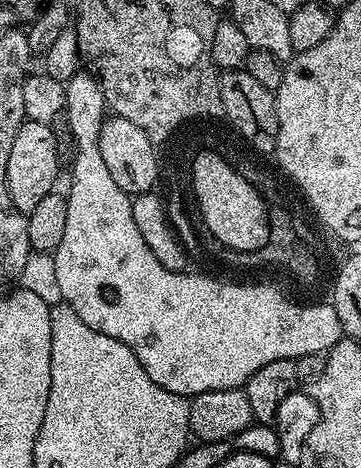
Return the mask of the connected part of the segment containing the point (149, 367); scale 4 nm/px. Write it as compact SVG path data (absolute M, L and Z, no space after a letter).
M77 71L65 84L67 108L75 111L71 116L71 132L79 149L71 164L71 193L65 197L65 234L53 254L62 303L69 305L85 326L109 334L109 338L117 338L117 342L125 342L157 386L184 398L209 390L243 388L247 380L253 378L261 366L269 366L269 362L296 361L303 355L330 352L345 336L341 318L337 318L337 310L330 302L290 309L279 297L265 294L265 290L227 289L212 280L191 280L191 276L171 276L171 272L163 272L161 262L157 262L153 250L145 246L145 238L141 238L141 230L137 230L137 222L133 222L132 197L113 182L113 174L109 174L101 158L99 131L105 116L103 91L98 79L87 72Z

